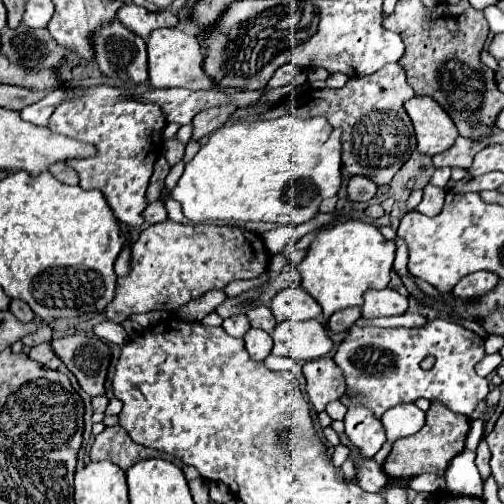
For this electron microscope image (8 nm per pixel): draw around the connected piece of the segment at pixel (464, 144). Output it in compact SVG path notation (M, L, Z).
M462 136L456 138L452 150L446 150L446 152L440 152L432 158L434 166L436 168L442 168L442 166L460 166L460 168L468 168L472 164L472 158L474 154L478 152L480 144L474 144L472 140L466 140Z

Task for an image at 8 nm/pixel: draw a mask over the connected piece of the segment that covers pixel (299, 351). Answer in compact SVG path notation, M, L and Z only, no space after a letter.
M286 320L280 322L272 334L274 356L288 356L294 362L316 360L332 350L332 340L320 320Z

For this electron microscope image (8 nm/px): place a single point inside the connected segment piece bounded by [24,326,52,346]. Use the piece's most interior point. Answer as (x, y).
(43, 335)

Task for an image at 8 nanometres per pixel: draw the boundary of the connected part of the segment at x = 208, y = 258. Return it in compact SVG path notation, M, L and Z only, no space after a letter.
M164 220L148 226L132 246L128 276L116 282L114 300L104 310L106 320L124 322L132 314L152 310L176 310L182 304L200 298L204 292L224 288L232 280L260 276L268 266L268 252L258 234L234 226L180 224Z

